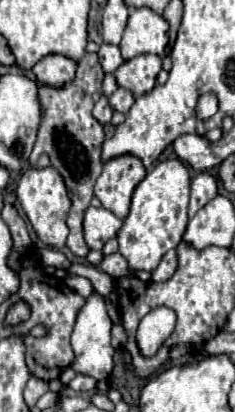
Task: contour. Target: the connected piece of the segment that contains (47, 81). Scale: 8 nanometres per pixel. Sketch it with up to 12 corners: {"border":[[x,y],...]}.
{"border":[[46,56],[34,70],[44,86],[64,86],[74,80],[76,62]]}

